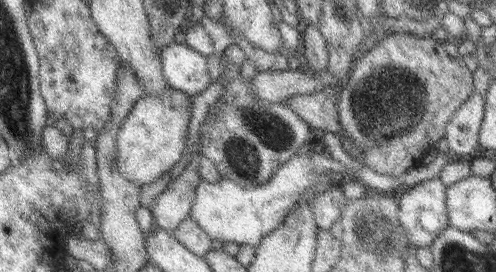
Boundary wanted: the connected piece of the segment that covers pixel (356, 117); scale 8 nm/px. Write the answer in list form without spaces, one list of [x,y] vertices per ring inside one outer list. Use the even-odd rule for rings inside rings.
[[[394,27],[386,30],[377,43],[362,52],[352,62],[352,68],[346,75],[343,84],[338,92],[337,113],[339,117],[340,127],[347,138],[349,138],[357,146],[361,146],[361,165],[374,169],[378,174],[387,174],[388,176],[402,176],[405,172],[409,172],[416,166],[420,165],[423,156],[425,156],[431,148],[438,144],[438,140],[445,136],[445,130],[449,120],[454,113],[464,104],[473,93],[474,81],[472,81],[473,72],[465,65],[462,55],[453,58],[448,55],[445,44],[434,40],[426,31],[419,31],[410,27]]]

